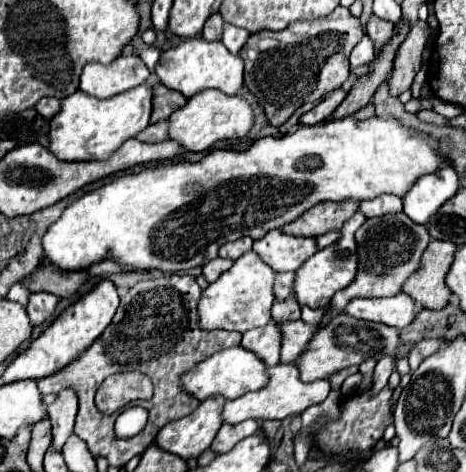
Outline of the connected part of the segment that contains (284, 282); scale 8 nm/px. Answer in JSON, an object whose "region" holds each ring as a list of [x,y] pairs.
{"region":[[[277,272],[275,274],[275,300],[285,300],[293,294],[291,282],[295,278],[295,272]]]}

